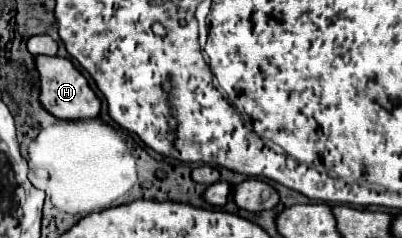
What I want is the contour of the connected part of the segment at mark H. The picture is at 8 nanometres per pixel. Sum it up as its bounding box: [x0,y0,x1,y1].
[36,56,102,120]

